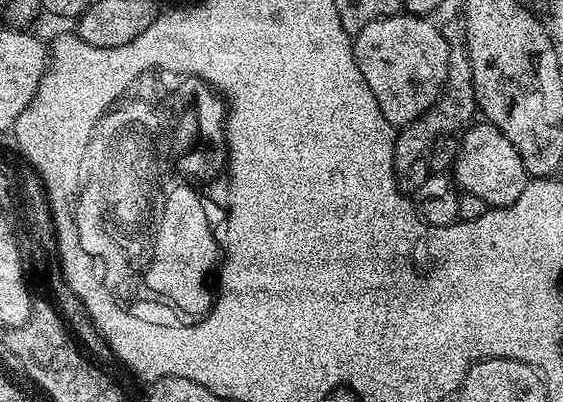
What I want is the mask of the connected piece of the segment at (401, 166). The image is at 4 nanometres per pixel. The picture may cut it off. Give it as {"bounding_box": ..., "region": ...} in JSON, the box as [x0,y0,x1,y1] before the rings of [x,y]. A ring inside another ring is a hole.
{"bounding_box":[392,27,478,194],"region":[[[445,27],[443,34],[448,40],[450,79],[444,85],[444,91],[441,92],[439,99],[434,101],[428,110],[395,133],[396,149],[392,155],[392,164],[396,167],[397,184],[408,194],[415,193],[416,188],[422,186],[422,182],[426,182],[426,178],[430,175],[428,160],[436,142],[451,137],[450,134],[455,128],[467,129],[473,123],[472,115],[477,115],[478,112],[468,47],[464,45],[461,29]]]}

